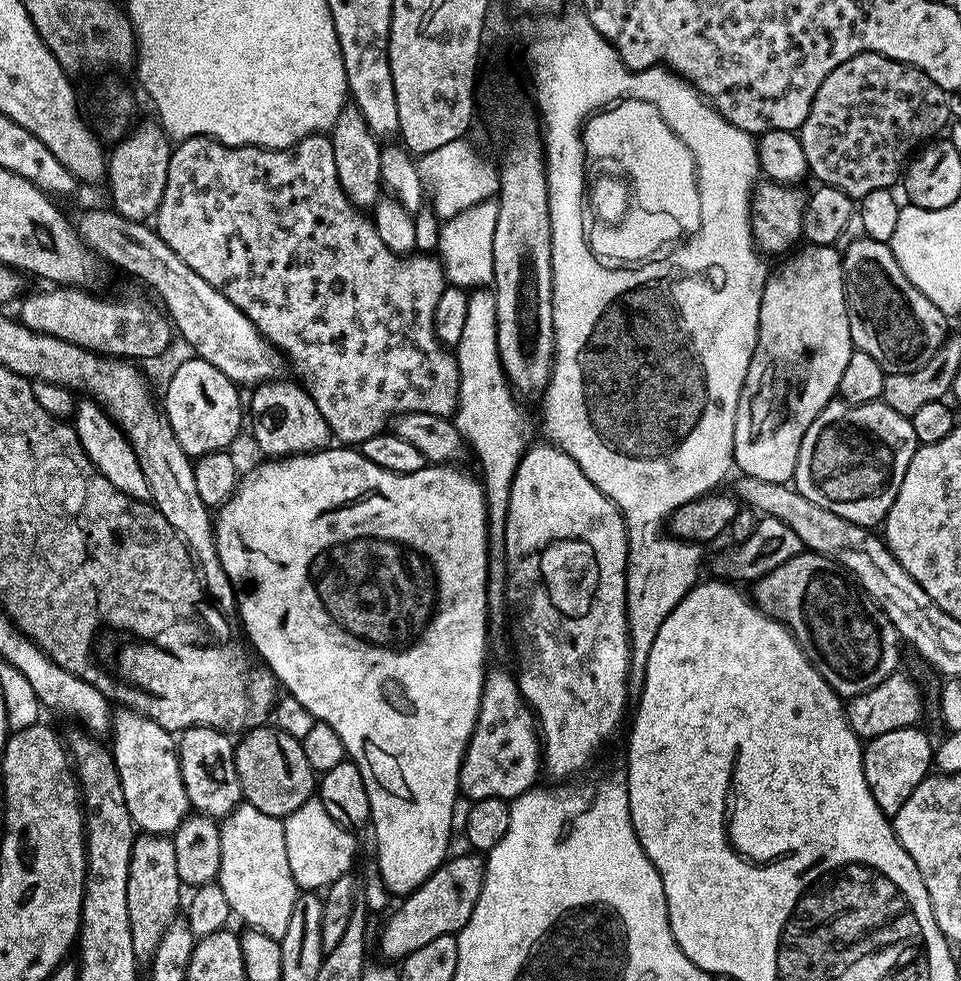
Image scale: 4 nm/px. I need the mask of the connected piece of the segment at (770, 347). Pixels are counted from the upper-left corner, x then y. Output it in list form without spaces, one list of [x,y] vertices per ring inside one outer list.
[[[805,243],[803,246],[797,247],[791,254],[785,255],[781,260],[784,261],[777,268],[774,268],[774,271],[768,277],[768,281],[764,283],[758,338],[754,346],[754,354],[750,358],[750,366],[746,370],[744,385],[740,391],[740,401],[738,402],[738,410],[736,411],[736,425],[734,426],[734,450],[732,451],[735,467],[737,469],[741,468],[739,470],[741,473],[759,474],[764,478],[788,478],[795,473],[796,455],[802,446],[802,438],[806,434],[810,422],[814,422],[814,418],[818,418],[821,410],[839,393],[840,383],[846,374],[846,366],[850,362],[854,351],[854,345],[850,338],[848,299],[844,293],[844,261],[841,249],[831,244]]]

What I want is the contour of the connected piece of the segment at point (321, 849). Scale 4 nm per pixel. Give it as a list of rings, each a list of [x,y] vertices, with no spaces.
[[[319,798],[302,802],[294,814],[283,817],[285,826],[286,853],[289,858],[290,872],[296,887],[300,890],[320,890],[334,883],[338,878],[353,871],[352,863],[356,860],[357,833],[350,828],[338,826],[330,818],[326,806]]]

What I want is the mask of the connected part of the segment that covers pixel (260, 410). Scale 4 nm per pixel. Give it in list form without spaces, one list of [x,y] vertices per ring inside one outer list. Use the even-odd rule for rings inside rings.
[[[277,378],[255,385],[252,412],[250,408],[250,424],[252,420],[252,436],[256,439],[257,446],[268,458],[301,456],[307,452],[318,452],[321,448],[329,447],[333,439],[332,431],[326,418],[322,418],[322,410],[318,410],[307,387],[299,383],[291,384],[284,379]]]

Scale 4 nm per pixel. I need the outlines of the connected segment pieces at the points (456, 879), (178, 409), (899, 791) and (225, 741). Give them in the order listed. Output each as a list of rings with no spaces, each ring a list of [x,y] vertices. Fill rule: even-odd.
[[[476,854],[468,855],[472,856],[453,855],[445,860],[441,868],[434,870],[434,874],[418,886],[418,890],[397,903],[400,905],[396,913],[385,922],[380,932],[380,948],[392,962],[414,954],[414,950],[426,946],[426,942],[434,942],[434,938],[456,936],[466,926],[470,914],[474,914],[484,881],[484,860]]]
[[[199,358],[184,360],[172,372],[168,380],[168,389],[162,396],[162,407],[178,438],[178,446],[186,454],[199,458],[211,452],[222,452],[231,449],[236,435],[240,432],[240,423],[245,423],[246,412],[240,409],[241,389],[210,362]]]
[[[913,726],[890,730],[886,734],[871,737],[863,745],[866,786],[870,786],[870,794],[874,794],[874,802],[878,802],[882,814],[889,818],[894,818],[898,810],[902,810],[906,798],[918,790],[934,764],[933,741],[928,741],[927,734],[918,729],[919,727]]]
[[[186,728],[178,736],[182,782],[186,786],[189,805],[199,815],[223,818],[242,803],[242,793],[236,769],[234,740],[217,728]]]

